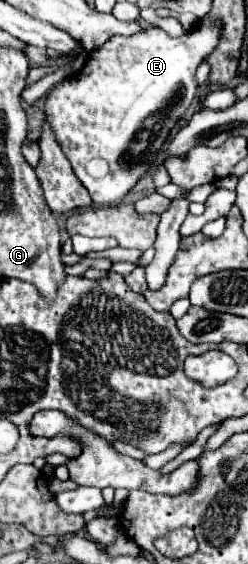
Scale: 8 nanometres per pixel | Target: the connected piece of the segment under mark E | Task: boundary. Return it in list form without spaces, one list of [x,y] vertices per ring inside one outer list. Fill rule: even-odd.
[[[204,16],[196,30],[184,32],[178,38],[170,38],[160,28],[146,28],[134,36],[112,36],[102,48],[94,50],[84,68],[56,84],[44,102],[44,114],[52,132],[72,164],[74,174],[90,192],[96,204],[118,204],[130,188],[148,172],[156,152],[166,142],[174,124],[184,116],[192,104],[198,84],[196,68],[212,54],[220,40],[222,24],[212,16]],[[150,118],[156,118],[154,126],[146,126]]]

